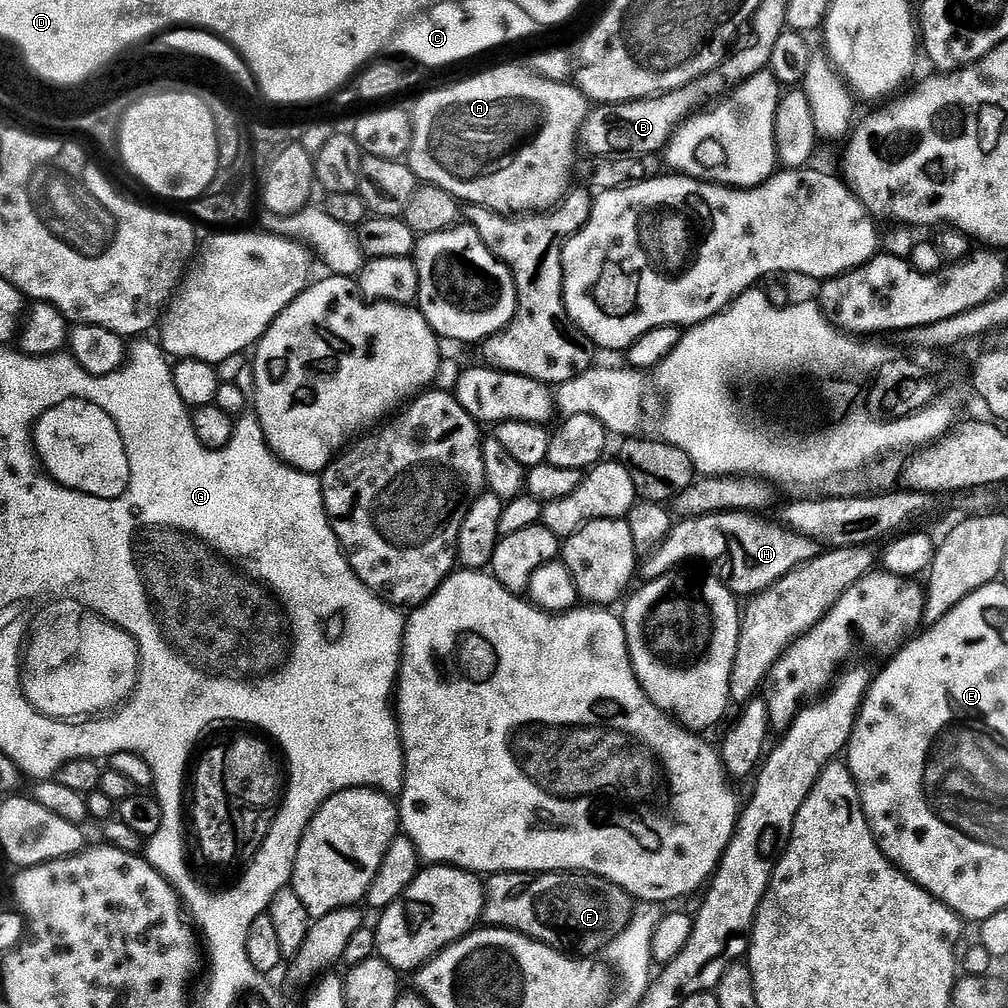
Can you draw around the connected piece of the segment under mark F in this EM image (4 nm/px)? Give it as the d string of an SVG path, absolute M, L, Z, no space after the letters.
M498 872L487 877L484 884L485 925L494 928L508 928L511 932L521 932L532 940L548 944L551 948L572 950L576 947L580 954L592 954L605 949L613 939L632 920L634 897L609 880L587 874L565 874L562 872Z

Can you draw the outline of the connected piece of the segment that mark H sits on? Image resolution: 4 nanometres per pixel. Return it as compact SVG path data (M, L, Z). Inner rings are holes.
M729 510L726 512L714 512L706 516L688 516L684 518L681 524L680 521L673 523L668 537L653 552L647 553L643 557L642 563L638 568L639 579L647 582L654 578L662 578L668 572L677 571L678 566L687 565L684 564L687 560L709 560L710 563L717 564L721 568L719 571L726 577L727 583L737 597L752 598L757 593L766 591L768 587L778 582L784 575L788 575L795 568L810 562L822 552L821 545L817 544L815 540L810 540L782 526L778 528L760 522L750 516L753 515L747 514L742 510Z

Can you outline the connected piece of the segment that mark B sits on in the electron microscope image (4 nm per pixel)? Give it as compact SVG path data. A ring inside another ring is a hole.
M693 82L676 92L666 92L650 100L632 100L629 104L602 104L585 115L584 126L578 137L579 147L588 151L589 157L623 154L628 158L645 158L655 152L663 153L673 132L692 113L700 100L699 83Z

